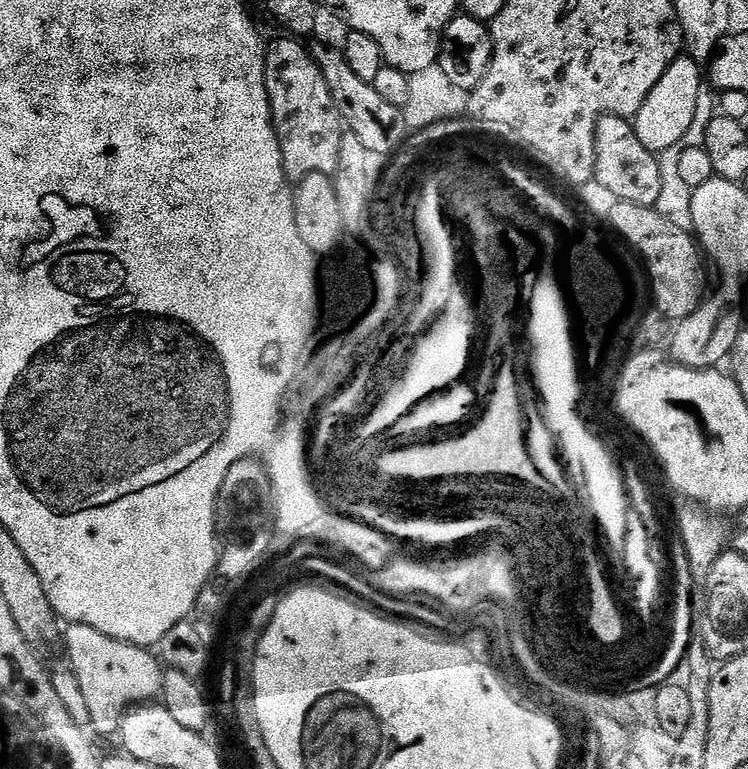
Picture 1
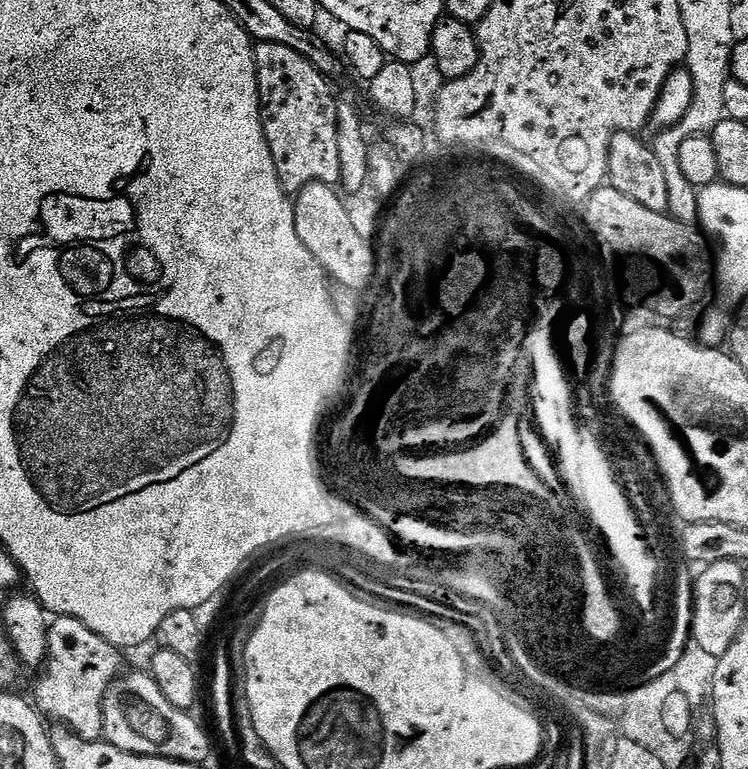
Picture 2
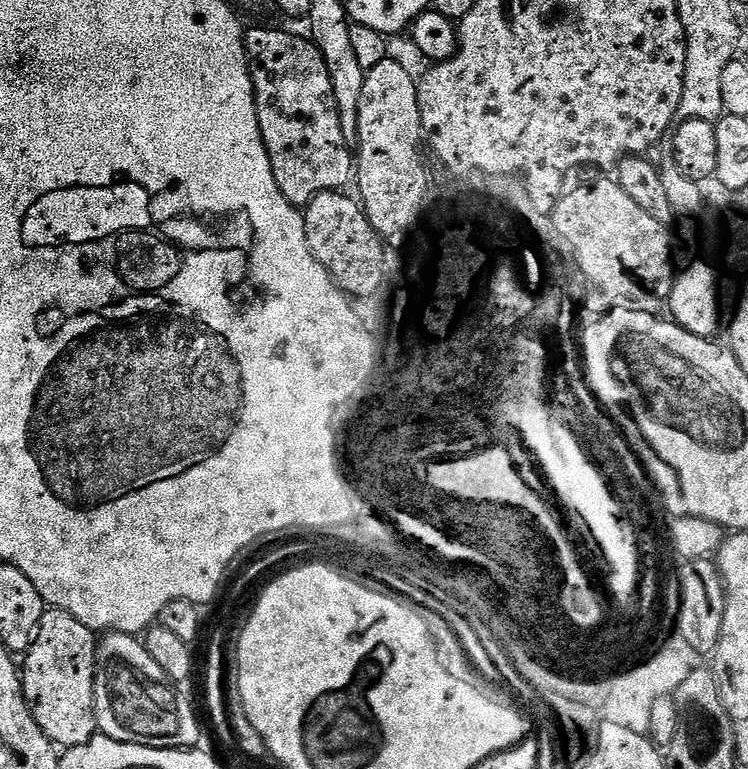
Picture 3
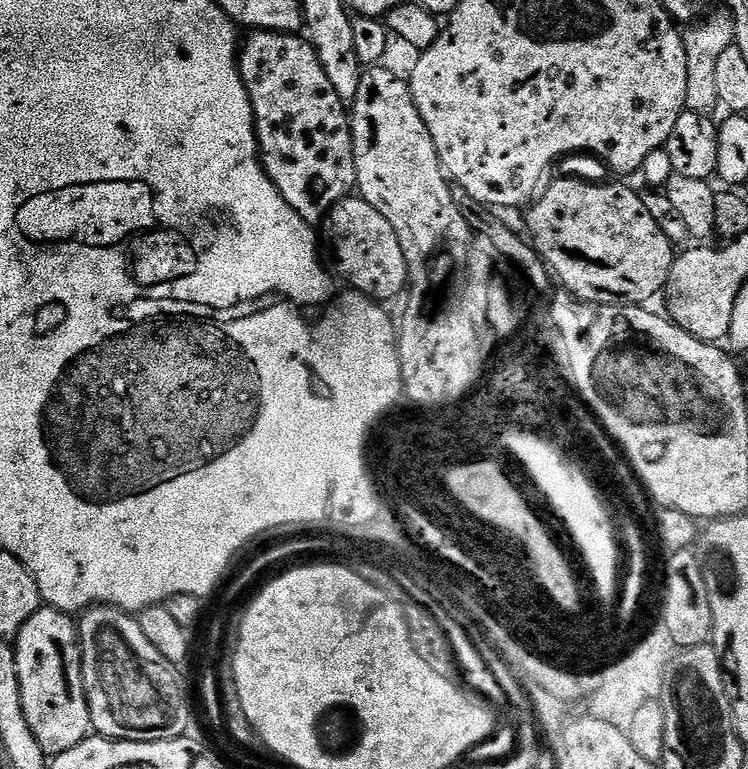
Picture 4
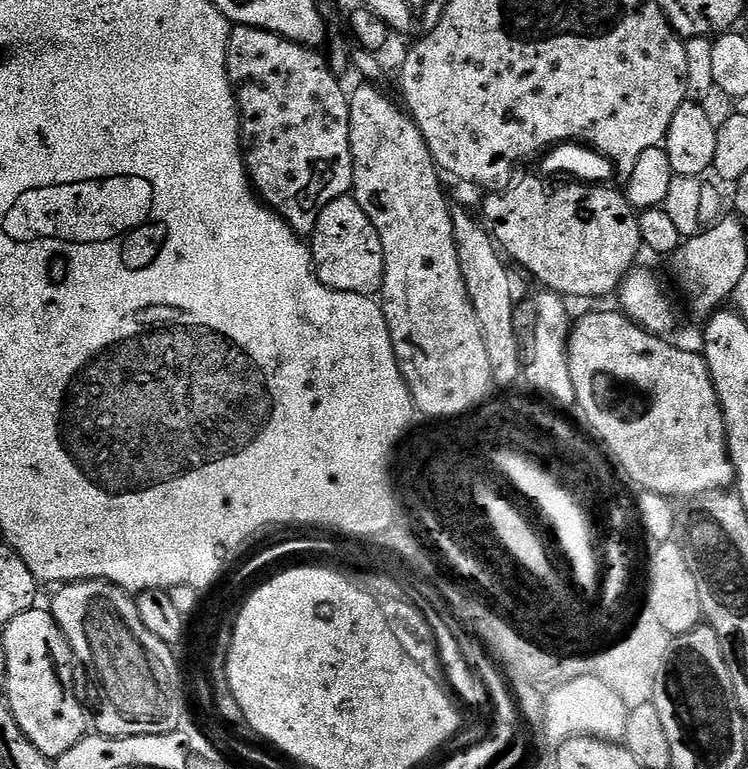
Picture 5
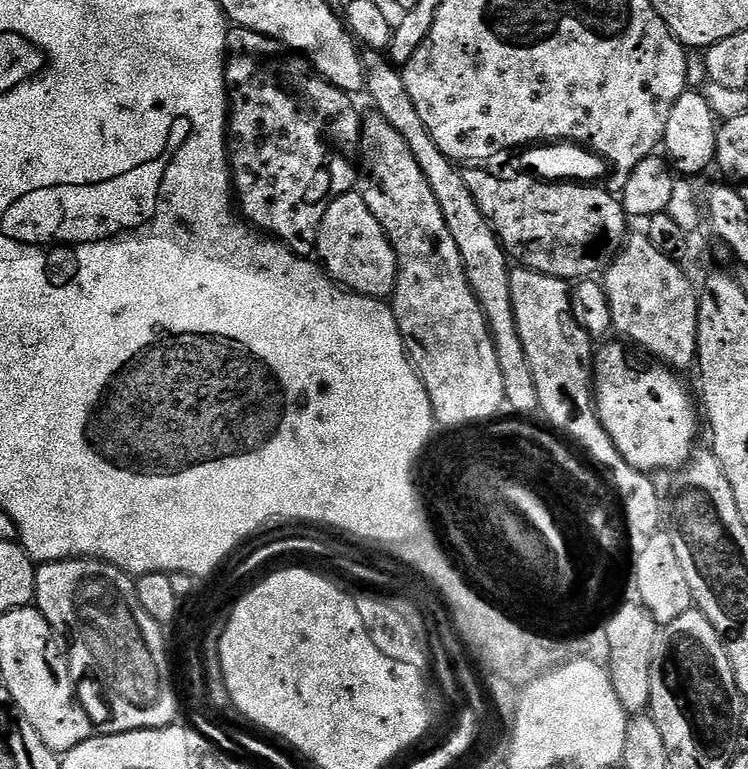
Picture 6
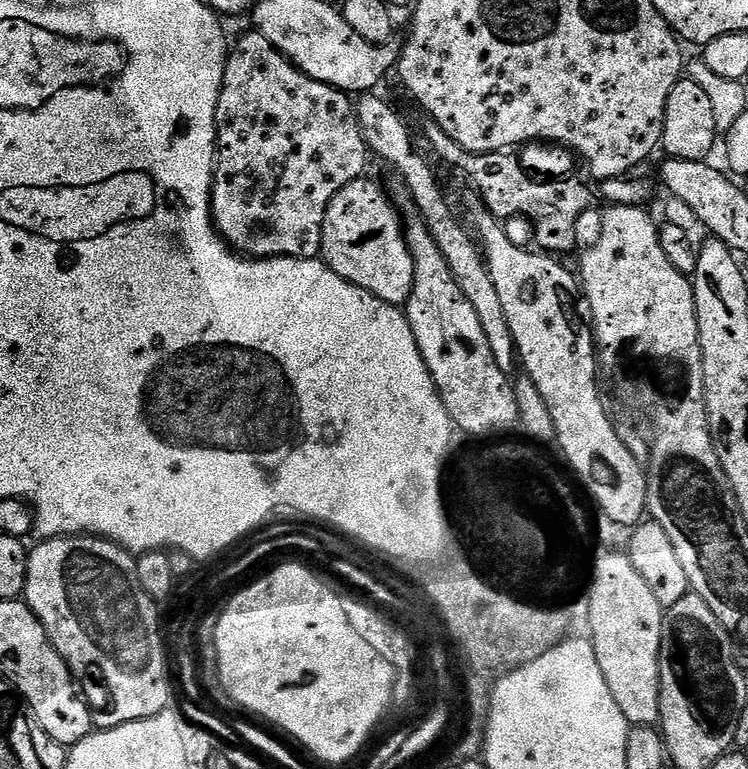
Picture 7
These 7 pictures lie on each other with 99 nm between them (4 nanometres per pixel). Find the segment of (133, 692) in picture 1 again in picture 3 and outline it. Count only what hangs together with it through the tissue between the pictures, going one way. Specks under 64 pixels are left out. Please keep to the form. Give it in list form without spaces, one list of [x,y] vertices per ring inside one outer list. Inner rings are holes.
[[[49,607],[38,626],[36,637],[32,640],[32,644],[22,660],[24,697],[34,714],[34,722],[38,722],[38,726],[42,726],[42,730],[53,744],[64,750],[87,744],[98,732],[96,708],[94,707],[97,643],[97,633],[82,626],[82,622],[78,622],[78,618],[74,618],[57,608]]]

